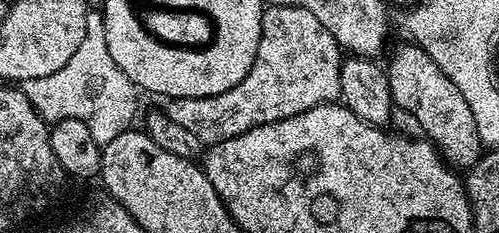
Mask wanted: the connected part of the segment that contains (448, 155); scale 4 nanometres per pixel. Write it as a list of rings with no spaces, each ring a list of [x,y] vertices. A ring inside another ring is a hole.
[[[414,42],[399,44],[391,61],[386,61],[385,71],[391,102],[396,109],[408,112],[419,123],[424,137],[439,149],[439,155],[455,170],[469,170],[479,160],[481,145],[479,135],[473,122],[473,110],[469,110],[469,102],[465,102],[465,94],[453,86],[453,82],[425,54],[425,50]]]

